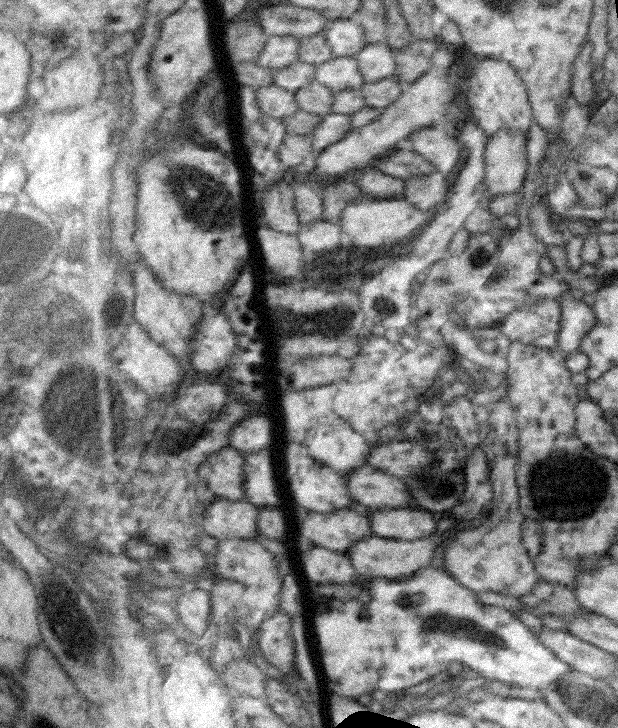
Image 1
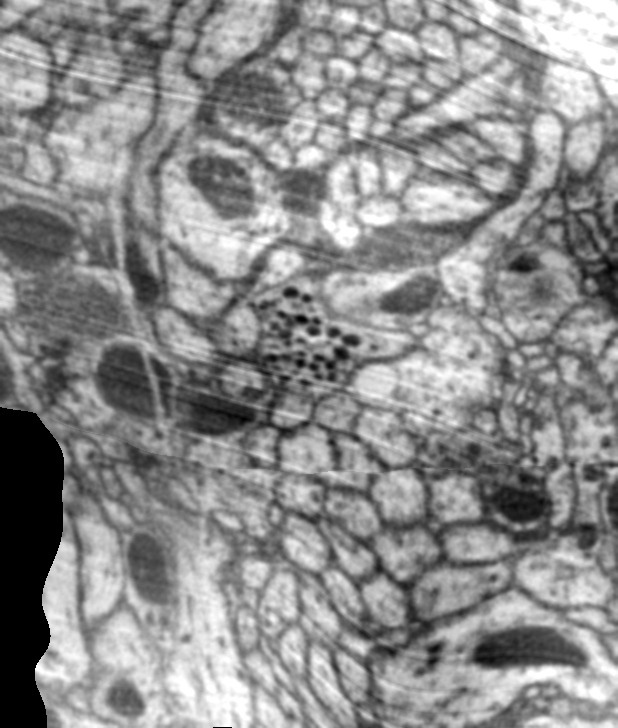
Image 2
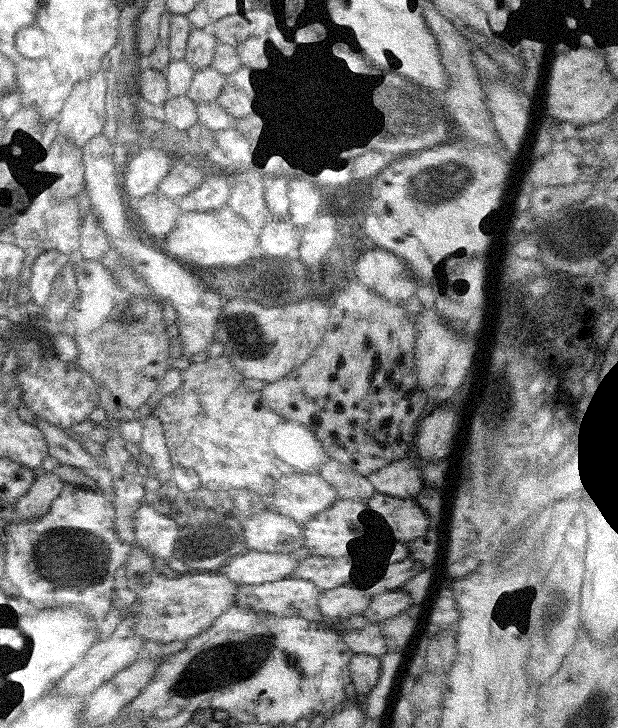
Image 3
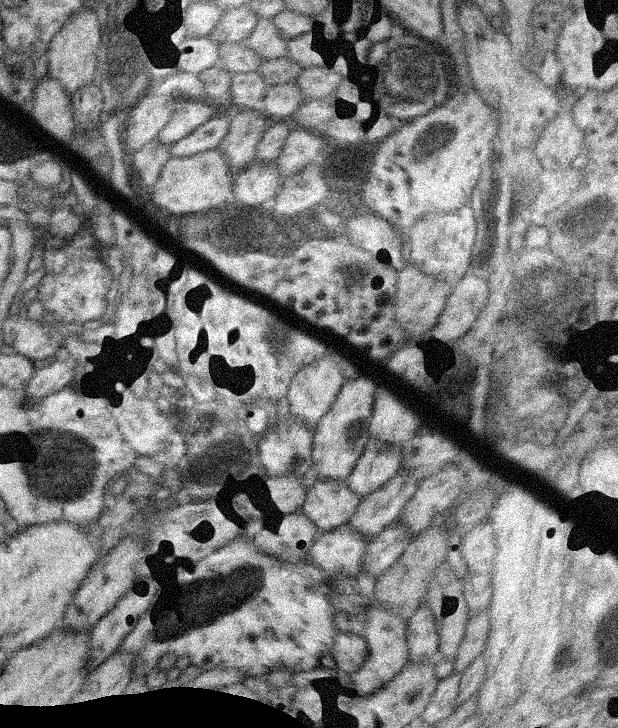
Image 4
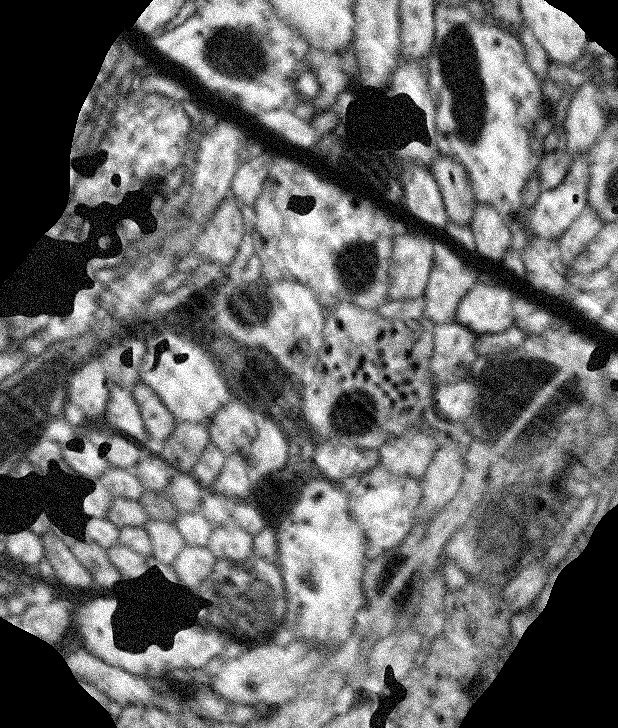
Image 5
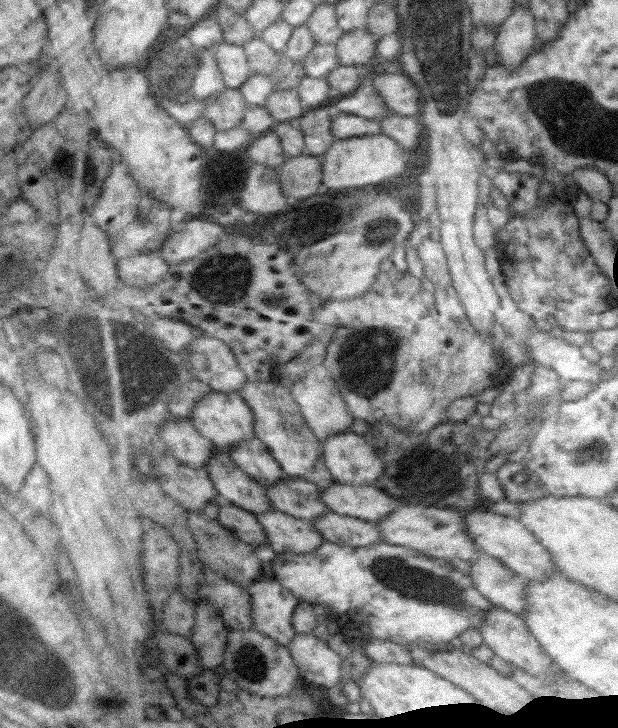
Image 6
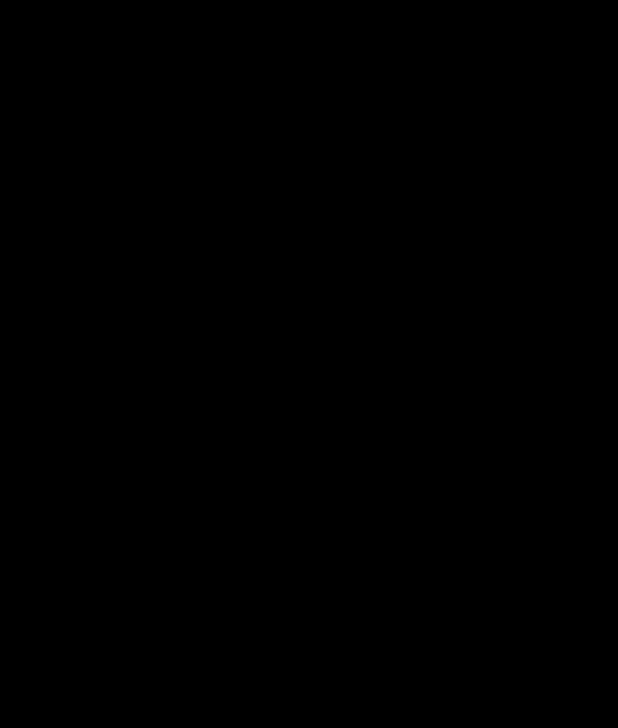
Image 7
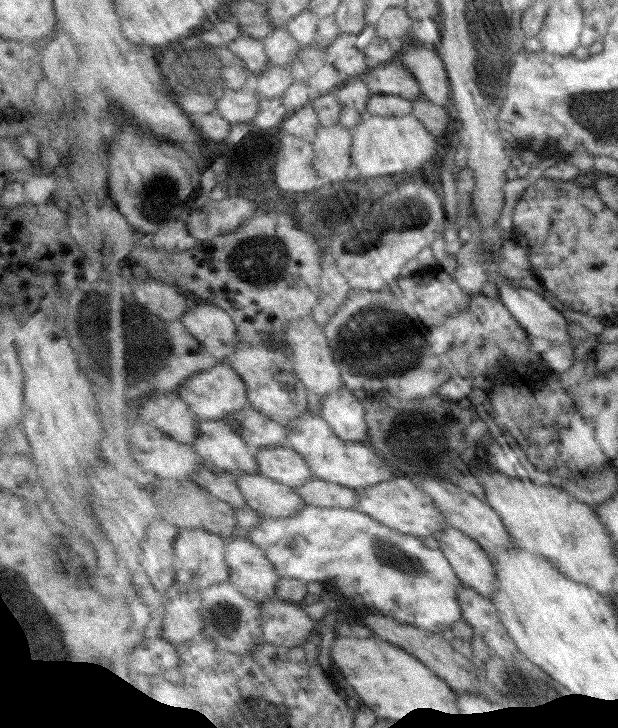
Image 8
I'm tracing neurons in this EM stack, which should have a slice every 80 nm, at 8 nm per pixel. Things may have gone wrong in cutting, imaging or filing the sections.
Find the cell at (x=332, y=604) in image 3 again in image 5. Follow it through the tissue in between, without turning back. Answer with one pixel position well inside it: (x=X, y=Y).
(x=490, y=230)

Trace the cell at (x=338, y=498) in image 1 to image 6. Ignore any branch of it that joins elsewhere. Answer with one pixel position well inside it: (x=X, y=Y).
(x=282, y=428)

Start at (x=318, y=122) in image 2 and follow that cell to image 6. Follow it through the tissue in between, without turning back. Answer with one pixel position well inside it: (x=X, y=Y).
(x=228, y=110)

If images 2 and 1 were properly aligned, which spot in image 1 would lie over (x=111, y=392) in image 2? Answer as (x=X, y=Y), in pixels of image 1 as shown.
(x=62, y=419)

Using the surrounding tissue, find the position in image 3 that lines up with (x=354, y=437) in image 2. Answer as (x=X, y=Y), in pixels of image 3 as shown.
(x=331, y=507)

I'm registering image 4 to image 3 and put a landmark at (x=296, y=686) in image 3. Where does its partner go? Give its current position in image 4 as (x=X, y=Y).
(x=262, y=643)

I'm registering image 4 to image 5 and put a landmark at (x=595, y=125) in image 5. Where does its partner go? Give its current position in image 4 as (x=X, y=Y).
(x=350, y=704)

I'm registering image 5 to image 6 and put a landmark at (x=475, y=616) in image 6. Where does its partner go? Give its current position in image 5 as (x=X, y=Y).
(x=457, y=28)

